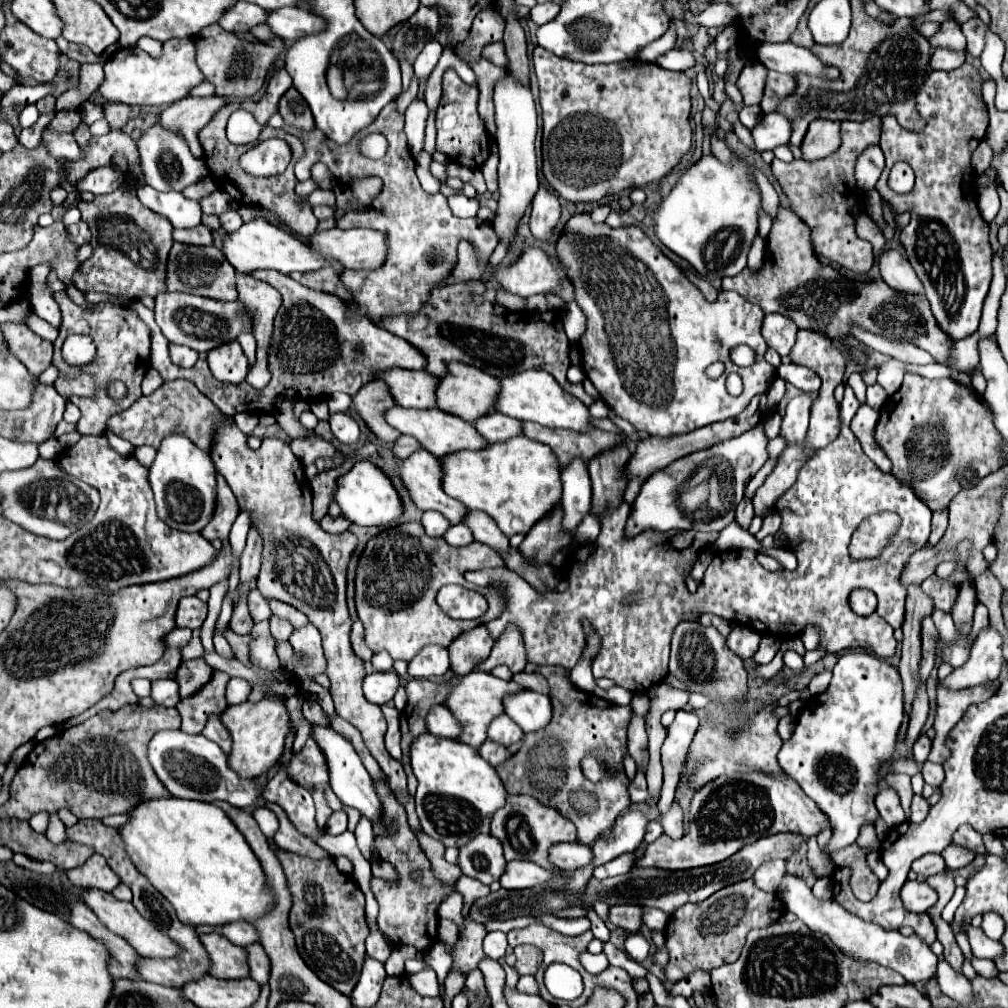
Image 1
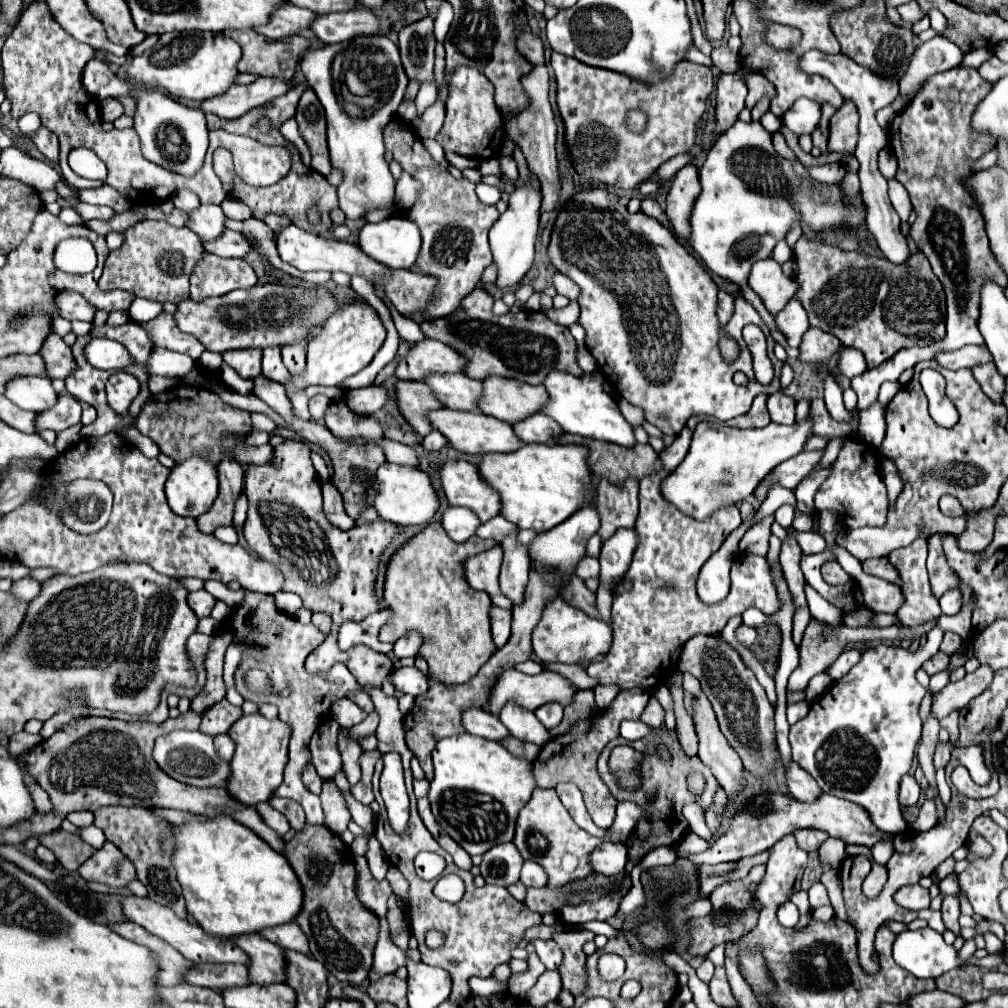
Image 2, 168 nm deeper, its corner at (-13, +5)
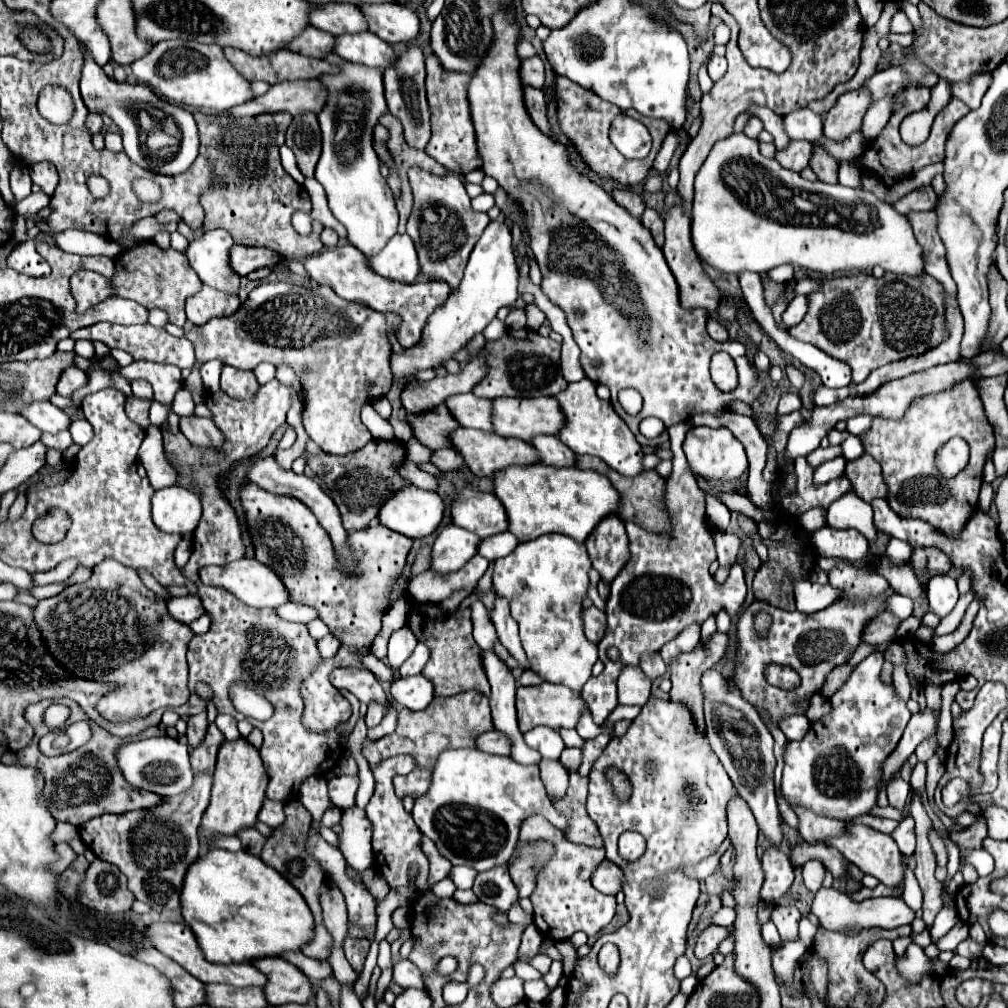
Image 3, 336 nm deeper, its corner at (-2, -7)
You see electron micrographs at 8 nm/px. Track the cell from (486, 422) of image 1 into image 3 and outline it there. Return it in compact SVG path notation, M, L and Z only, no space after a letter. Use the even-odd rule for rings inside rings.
M539 434L539 436L533 436L529 444L537 450L539 460L543 464L551 464L551 466L575 466L575 454L557 436Z

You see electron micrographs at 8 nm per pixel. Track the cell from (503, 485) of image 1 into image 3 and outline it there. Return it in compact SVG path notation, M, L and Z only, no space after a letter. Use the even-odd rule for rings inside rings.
M541 462L527 464L527 466L509 466L505 470L495 472L493 474L493 494L505 506L505 512L509 518L509 532L515 534L519 542L535 540L549 532L567 534L567 536L583 542L591 534L591 530L599 524L599 520L605 518L607 514L615 512L615 504L619 504L615 500L615 488L611 488L611 482L605 476L601 476L599 472L579 470L575 466L555 468L555 466L541 464Z

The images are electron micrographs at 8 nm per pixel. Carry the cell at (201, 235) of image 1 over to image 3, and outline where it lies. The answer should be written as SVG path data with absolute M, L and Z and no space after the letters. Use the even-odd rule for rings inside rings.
M235 244L229 252L229 264L239 276L247 276L249 272L263 266L271 266L273 262L277 262L277 254L269 248L249 248Z

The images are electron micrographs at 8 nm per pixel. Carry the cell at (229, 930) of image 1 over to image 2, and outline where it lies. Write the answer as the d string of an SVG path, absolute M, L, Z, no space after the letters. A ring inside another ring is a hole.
M288 922L284 926L274 926L274 928L266 928L260 932L264 938L268 938L270 942L276 942L282 948L290 948L290 950L298 950L306 956L310 956L310 948L306 944L306 934L302 932L302 928L298 928L298 924Z

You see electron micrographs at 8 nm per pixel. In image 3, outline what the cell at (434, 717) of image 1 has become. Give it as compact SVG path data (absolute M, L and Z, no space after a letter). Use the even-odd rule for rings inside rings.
M483 732L475 738L475 744L481 752L489 752L489 754L499 754L499 756L509 756L511 750L511 742L505 736L499 736L499 732Z

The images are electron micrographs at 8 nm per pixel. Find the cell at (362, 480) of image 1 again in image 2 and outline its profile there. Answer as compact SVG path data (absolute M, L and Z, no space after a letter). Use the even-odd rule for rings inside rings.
M384 462L382 468L378 468L376 486L370 490L366 500L372 508L378 510L382 520L390 520L400 526L428 524L440 506L436 488L426 472L412 468L412 466L398 466L398 464L390 464L390 462Z

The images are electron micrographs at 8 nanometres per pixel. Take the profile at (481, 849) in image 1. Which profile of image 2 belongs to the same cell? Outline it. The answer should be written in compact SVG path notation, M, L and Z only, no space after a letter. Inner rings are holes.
M512 842L498 844L482 856L480 874L486 880L486 884L506 888L506 886L518 882L522 864L524 864L524 860Z

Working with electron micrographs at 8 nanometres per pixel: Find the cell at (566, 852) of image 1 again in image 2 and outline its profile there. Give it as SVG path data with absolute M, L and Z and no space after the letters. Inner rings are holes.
M606 842L594 850L594 856L590 856L590 862L594 866L594 872L604 876L622 874L626 866L626 846L624 844L612 844Z

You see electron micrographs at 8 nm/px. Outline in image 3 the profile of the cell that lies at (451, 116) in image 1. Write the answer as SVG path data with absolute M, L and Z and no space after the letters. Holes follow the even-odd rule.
M435 54L425 58L425 68L427 68L427 100L431 110L431 140L425 152L455 174L467 174L471 170L481 168L483 160L477 152L475 128L467 98L467 84L471 82L471 76L441 68L441 62Z

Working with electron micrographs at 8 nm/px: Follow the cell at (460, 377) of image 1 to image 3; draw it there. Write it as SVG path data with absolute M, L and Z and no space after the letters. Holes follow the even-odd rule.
M495 398L491 422L495 434L527 442L535 434L559 432L563 416L551 398Z

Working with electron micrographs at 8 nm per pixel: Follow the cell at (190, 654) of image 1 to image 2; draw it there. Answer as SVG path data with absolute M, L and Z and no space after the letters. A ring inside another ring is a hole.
M217 600L211 612L211 616L219 623L225 621L231 615L232 609L223 601Z

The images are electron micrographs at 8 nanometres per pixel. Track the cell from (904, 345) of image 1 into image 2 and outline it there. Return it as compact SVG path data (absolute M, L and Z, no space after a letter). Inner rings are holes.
M966 346L956 352L942 352L936 356L936 360L944 368L958 370L958 368L974 368L978 364L992 362L992 356L990 352L986 352L986 346Z

